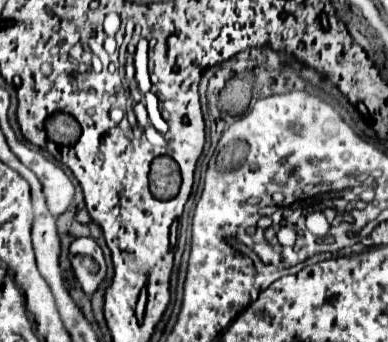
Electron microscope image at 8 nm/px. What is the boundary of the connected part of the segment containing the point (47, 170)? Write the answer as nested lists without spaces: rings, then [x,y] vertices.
[[[34,152],[34,174],[42,182],[42,192],[46,196],[48,210],[54,216],[66,212],[66,208],[70,206],[72,196],[74,196],[74,184],[70,182],[66,172],[58,164],[54,164],[54,162],[46,160],[42,154]]]

